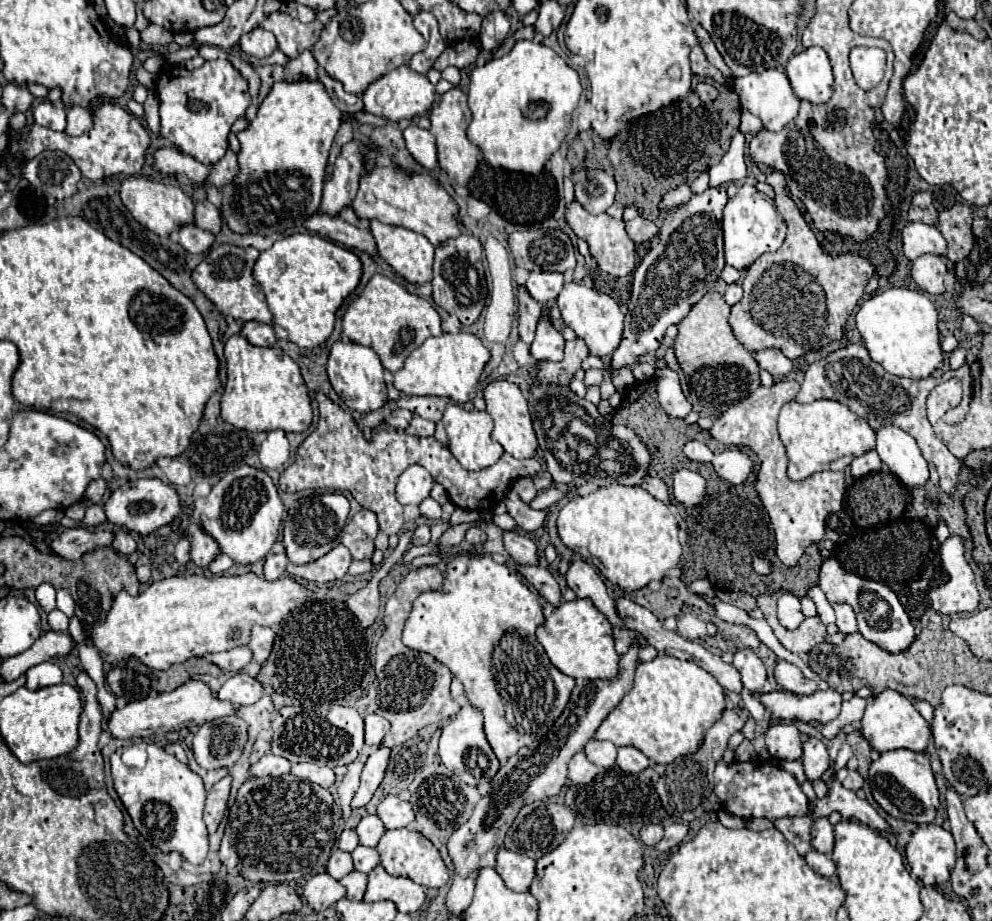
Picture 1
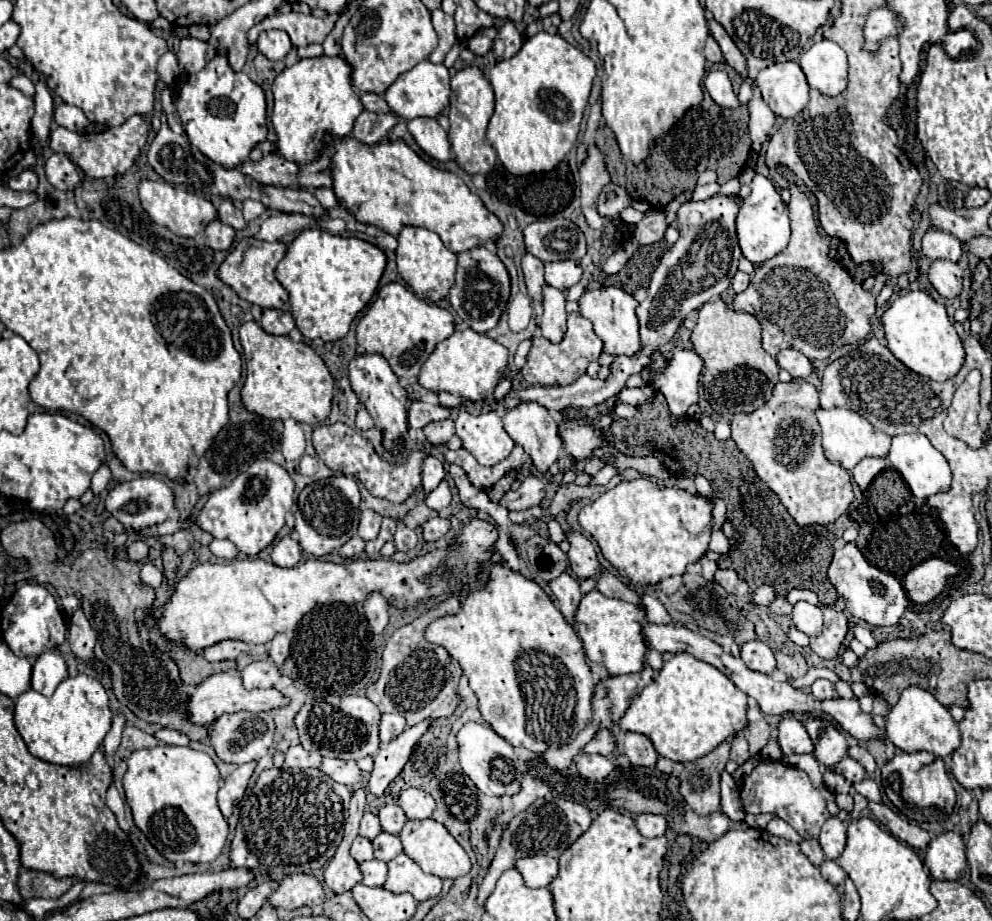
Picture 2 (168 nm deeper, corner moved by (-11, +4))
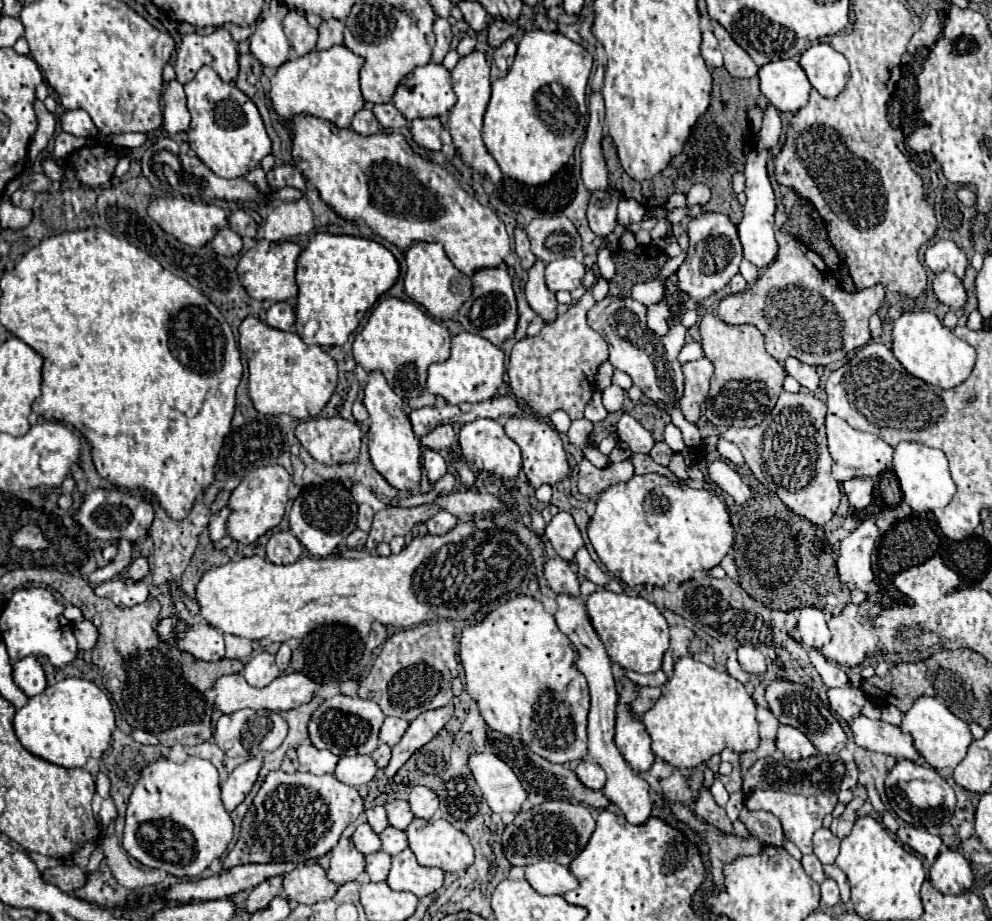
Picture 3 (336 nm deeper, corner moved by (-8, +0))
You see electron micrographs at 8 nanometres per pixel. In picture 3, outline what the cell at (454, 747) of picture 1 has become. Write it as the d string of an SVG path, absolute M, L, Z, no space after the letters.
M470 752L468 768L480 786L484 800L494 812L520 810L526 800L526 790L504 760L500 760L494 752Z

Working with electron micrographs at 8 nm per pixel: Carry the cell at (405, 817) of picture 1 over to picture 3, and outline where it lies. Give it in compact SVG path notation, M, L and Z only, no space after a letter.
M414 786L410 790L408 804L410 804L410 810L416 818L432 818L438 810L436 794L430 788L424 788L424 786Z

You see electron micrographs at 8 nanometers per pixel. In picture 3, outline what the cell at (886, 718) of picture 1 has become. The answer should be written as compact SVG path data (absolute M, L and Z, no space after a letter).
M922 696L912 704L912 708L902 718L900 730L914 738L914 748L918 750L918 754L936 770L946 766L950 768L958 766L958 762L966 756L968 744L972 740L968 724L956 718L944 704L940 704L936 698L930 696Z

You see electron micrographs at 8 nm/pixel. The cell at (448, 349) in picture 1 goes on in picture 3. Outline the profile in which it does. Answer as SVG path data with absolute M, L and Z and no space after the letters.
M462 332L452 338L452 354L446 362L432 364L428 368L426 390L434 396L442 396L448 404L490 400L504 382L504 352L492 342Z

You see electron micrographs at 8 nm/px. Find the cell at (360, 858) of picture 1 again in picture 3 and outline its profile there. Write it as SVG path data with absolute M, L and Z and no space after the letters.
M388 826L382 834L380 834L380 840L382 840L382 850L390 856L396 856L400 854L402 850L408 848L408 842L406 842L406 834L402 830L396 830L392 826Z

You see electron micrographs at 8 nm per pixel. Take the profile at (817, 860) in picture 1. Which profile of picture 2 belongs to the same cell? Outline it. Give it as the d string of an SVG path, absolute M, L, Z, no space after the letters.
M825 860L825 864L821 864L821 876L823 876L827 882L831 882L833 886L843 884L843 880L845 880L843 868L837 866L833 860Z

